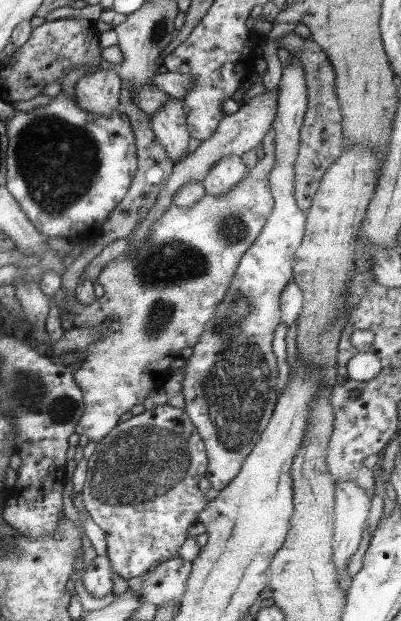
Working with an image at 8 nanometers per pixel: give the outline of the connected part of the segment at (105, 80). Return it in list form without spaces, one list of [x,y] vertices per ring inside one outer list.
[[[100,69],[99,74],[86,74],[76,83],[74,99],[86,112],[110,116],[115,110],[123,109],[123,83],[116,71]]]

